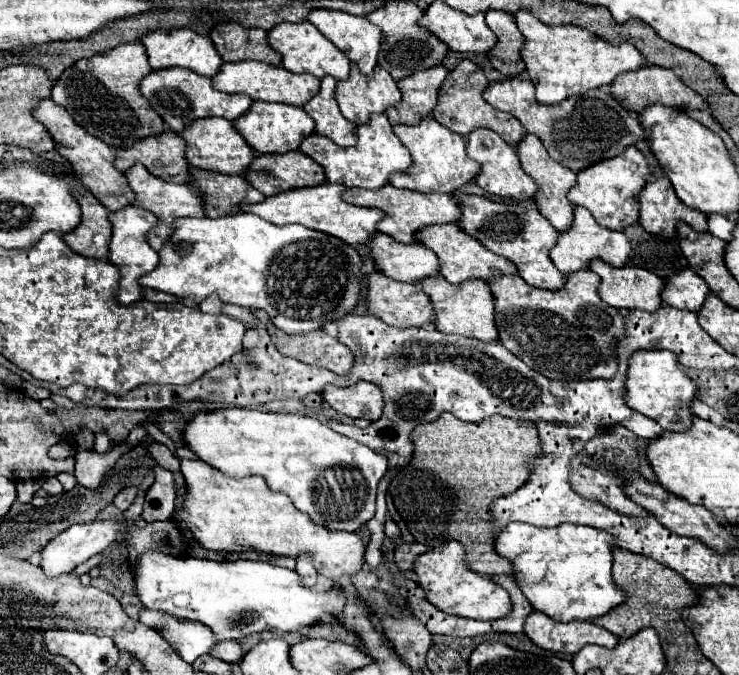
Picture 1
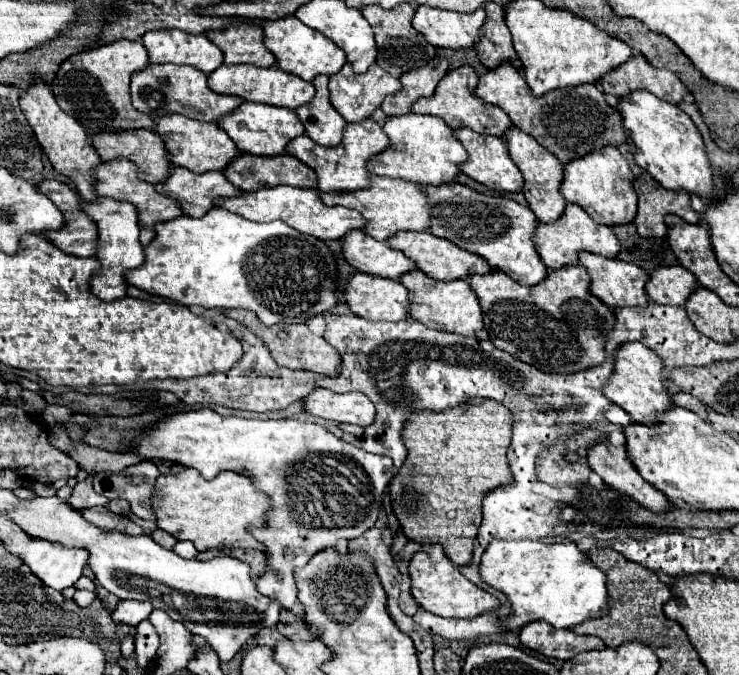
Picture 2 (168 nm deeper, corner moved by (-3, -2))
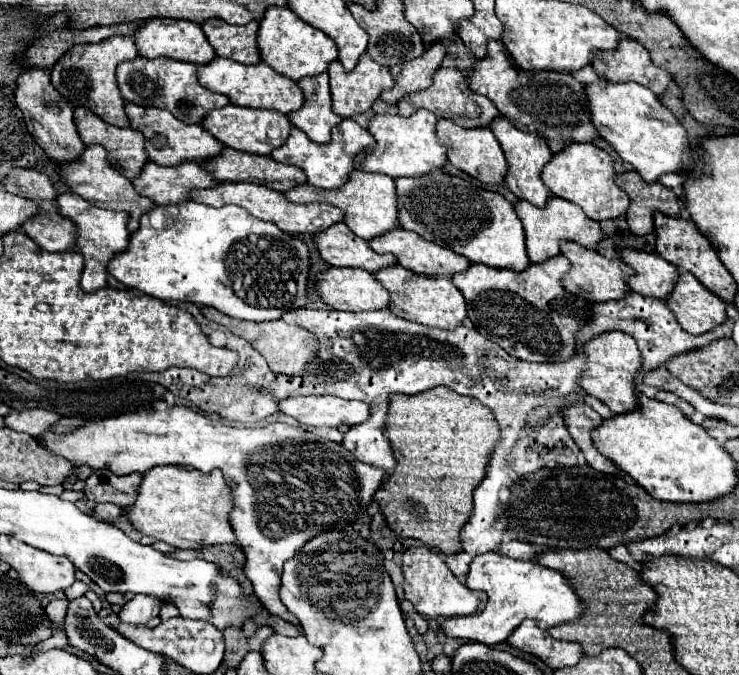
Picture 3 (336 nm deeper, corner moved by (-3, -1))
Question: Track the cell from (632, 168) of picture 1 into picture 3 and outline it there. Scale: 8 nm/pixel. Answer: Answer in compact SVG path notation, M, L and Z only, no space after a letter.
M568 144L562 148L562 152L552 154L550 162L542 168L540 178L554 196L578 204L584 214L596 222L622 216L630 204L628 194L614 182L614 164L608 152L600 150L594 144Z

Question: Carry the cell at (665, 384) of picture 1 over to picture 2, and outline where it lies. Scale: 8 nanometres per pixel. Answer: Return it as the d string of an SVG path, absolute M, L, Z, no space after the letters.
M626 343L618 349L616 369L602 391L612 403L630 413L636 423L654 427L658 423L658 417L672 407L672 395L666 387L668 379L662 375L662 369L662 359L652 349L646 349L642 343Z

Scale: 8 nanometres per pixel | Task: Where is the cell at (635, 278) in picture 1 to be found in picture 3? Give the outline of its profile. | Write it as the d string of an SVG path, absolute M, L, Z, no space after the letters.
M562 242L560 254L566 256L572 264L570 272L566 276L562 276L562 286L576 294L582 296L584 300L592 300L592 302L608 302L608 300L620 300L626 296L628 286L626 286L626 278L630 276L632 268L628 264L624 264L622 260L608 260L604 256L600 256L596 250L588 250L576 242Z

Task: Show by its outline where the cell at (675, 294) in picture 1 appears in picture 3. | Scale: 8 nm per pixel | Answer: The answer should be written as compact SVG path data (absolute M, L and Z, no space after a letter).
M632 248L618 250L618 254L626 264L634 268L634 274L626 278L630 290L652 298L666 298L672 292L678 280L678 268L668 264L662 256Z

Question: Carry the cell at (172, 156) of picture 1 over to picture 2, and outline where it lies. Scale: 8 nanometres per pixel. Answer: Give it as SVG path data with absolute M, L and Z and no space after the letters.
M136 129L136 131L120 131L120 133L100 133L90 137L102 161L114 161L118 157L126 157L138 165L140 179L148 183L166 181L172 163L168 161L166 147L162 139L154 131Z

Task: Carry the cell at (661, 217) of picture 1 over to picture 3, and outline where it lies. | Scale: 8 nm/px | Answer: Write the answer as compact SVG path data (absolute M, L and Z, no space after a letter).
M624 172L616 176L616 184L630 196L630 208L626 210L626 222L632 234L644 236L654 230L652 212L658 210L666 216L680 218L680 204L672 190L660 182L648 184L638 172Z

